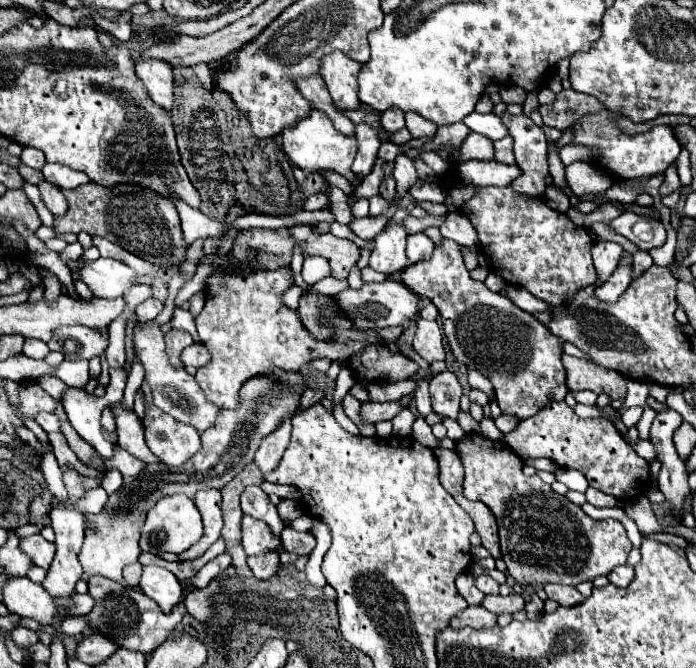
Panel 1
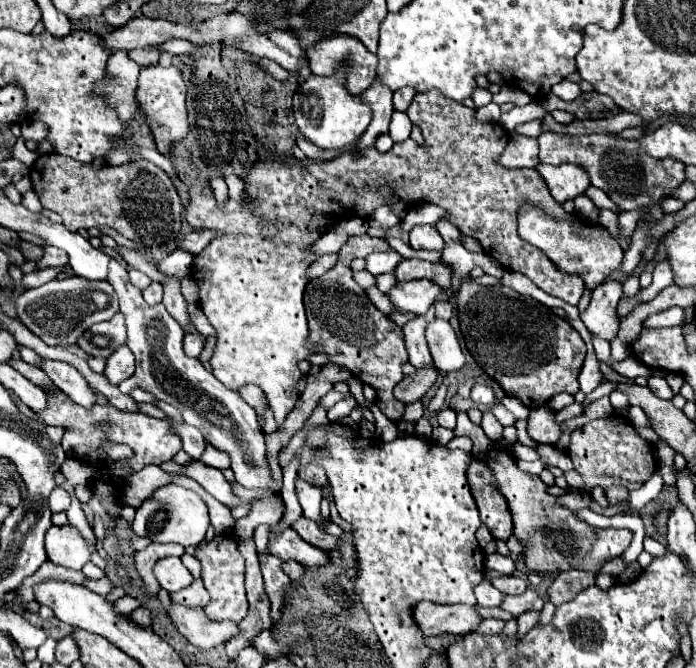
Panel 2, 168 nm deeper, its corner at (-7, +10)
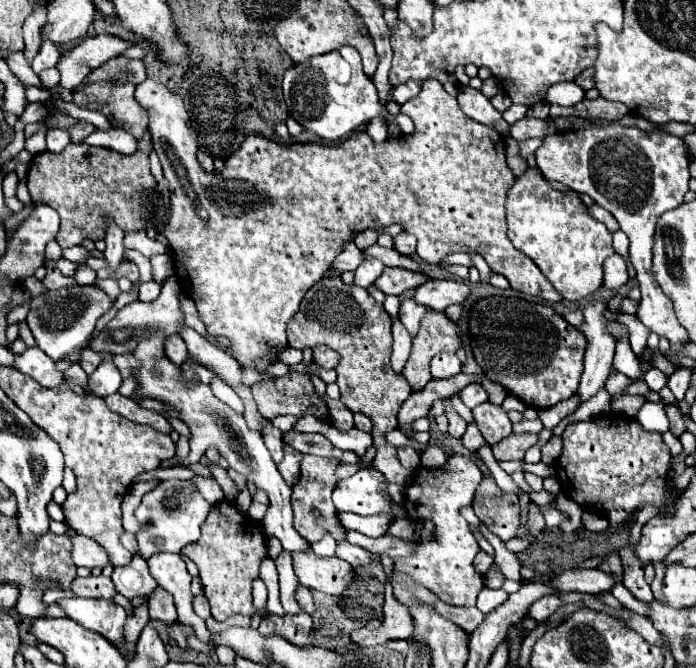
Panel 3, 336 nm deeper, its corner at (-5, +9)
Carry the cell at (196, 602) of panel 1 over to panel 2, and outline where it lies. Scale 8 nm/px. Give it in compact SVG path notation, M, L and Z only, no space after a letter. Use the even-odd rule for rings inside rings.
M224 534L224 536L214 536L212 540L204 540L196 548L194 556L202 564L202 582L208 594L212 596L210 604L204 608L208 618L216 622L220 620L240 622L246 616L248 600L244 592L244 558L238 552L238 540L234 538L234 534Z

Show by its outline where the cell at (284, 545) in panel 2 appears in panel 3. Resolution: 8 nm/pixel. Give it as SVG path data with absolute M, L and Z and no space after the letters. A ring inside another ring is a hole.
M312 547L302 553L290 553L294 571L302 585L330 595L342 595L352 583L352 567L338 557L318 557Z

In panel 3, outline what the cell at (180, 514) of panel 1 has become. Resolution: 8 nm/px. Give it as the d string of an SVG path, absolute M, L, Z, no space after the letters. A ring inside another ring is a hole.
M168 481L152 489L142 497L142 503L136 509L136 519L140 523L140 531L136 533L140 555L148 559L154 553L180 553L182 547L198 541L200 525L206 521L210 513L210 505L198 493L192 481Z

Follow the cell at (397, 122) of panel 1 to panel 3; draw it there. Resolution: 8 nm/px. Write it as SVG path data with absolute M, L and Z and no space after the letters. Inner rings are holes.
M406 81L406 83L398 85L398 87L394 87L394 91L392 91L394 101L396 101L398 105L404 105L408 99L412 99L414 95L418 95L420 85L422 85L422 81Z

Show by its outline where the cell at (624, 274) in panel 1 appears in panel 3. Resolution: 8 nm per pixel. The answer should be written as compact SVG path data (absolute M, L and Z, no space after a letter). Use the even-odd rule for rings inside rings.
M594 299L584 305L582 313L584 323L580 325L580 331L588 339L588 347L584 355L584 373L578 387L578 395L582 401L588 401L608 379L616 339L608 331L608 319L604 317L606 303L602 299Z

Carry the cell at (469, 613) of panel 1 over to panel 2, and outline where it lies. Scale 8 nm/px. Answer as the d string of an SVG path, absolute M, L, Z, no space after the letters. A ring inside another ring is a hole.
M418 602L412 608L412 616L416 626L424 636L440 636L440 634L464 634L474 630L480 624L480 616L476 614L474 606L466 604L432 604L432 602Z

